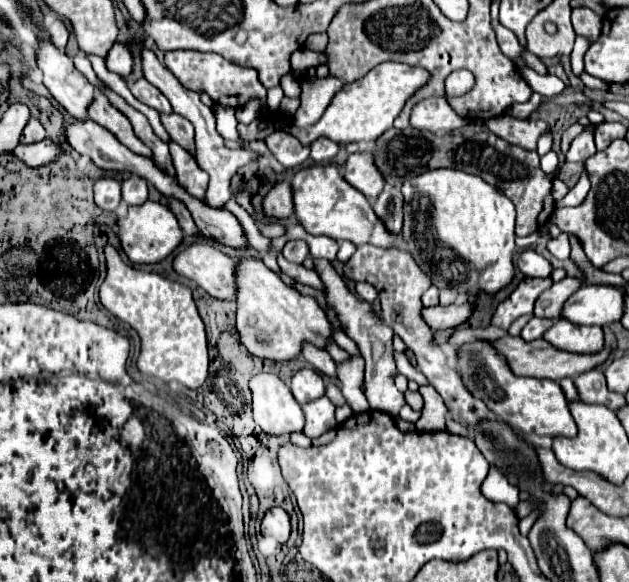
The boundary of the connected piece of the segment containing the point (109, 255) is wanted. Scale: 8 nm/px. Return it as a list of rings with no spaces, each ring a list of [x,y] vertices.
[[[104,245],[104,257],[108,275],[100,287],[100,301],[112,315],[138,331],[142,339],[138,369],[166,383],[178,381],[188,389],[198,389],[208,375],[208,349],[204,323],[198,315],[192,291],[158,273],[130,267],[112,245]]]

